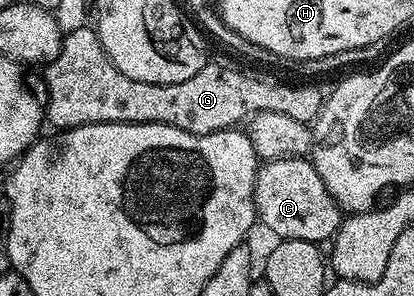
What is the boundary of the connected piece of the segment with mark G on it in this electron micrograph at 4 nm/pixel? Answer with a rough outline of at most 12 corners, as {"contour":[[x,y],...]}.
{"contour":[[90,25],[45,64],[58,129],[163,123],[193,135],[262,111],[310,125],[323,92],[214,61],[132,81]]}

